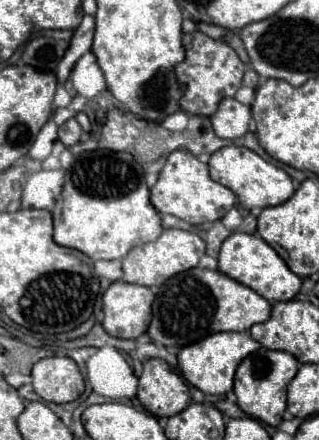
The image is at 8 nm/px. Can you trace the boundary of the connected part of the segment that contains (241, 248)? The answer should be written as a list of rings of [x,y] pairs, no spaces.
[[[233,232],[221,246],[221,252],[219,252],[219,270],[223,274],[227,274],[229,278],[253,288],[255,292],[259,292],[263,298],[267,300],[293,300],[297,296],[297,292],[301,290],[301,278],[297,274],[293,274],[287,266],[285,266],[285,260],[263,240],[259,238],[257,234],[245,234],[245,232]]]

